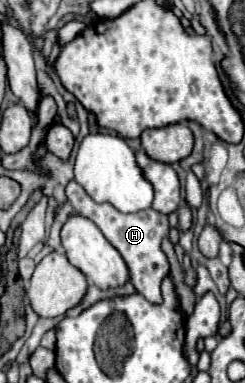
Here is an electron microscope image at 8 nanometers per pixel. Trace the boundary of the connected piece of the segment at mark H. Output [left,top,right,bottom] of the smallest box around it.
[65,180,169,304]

